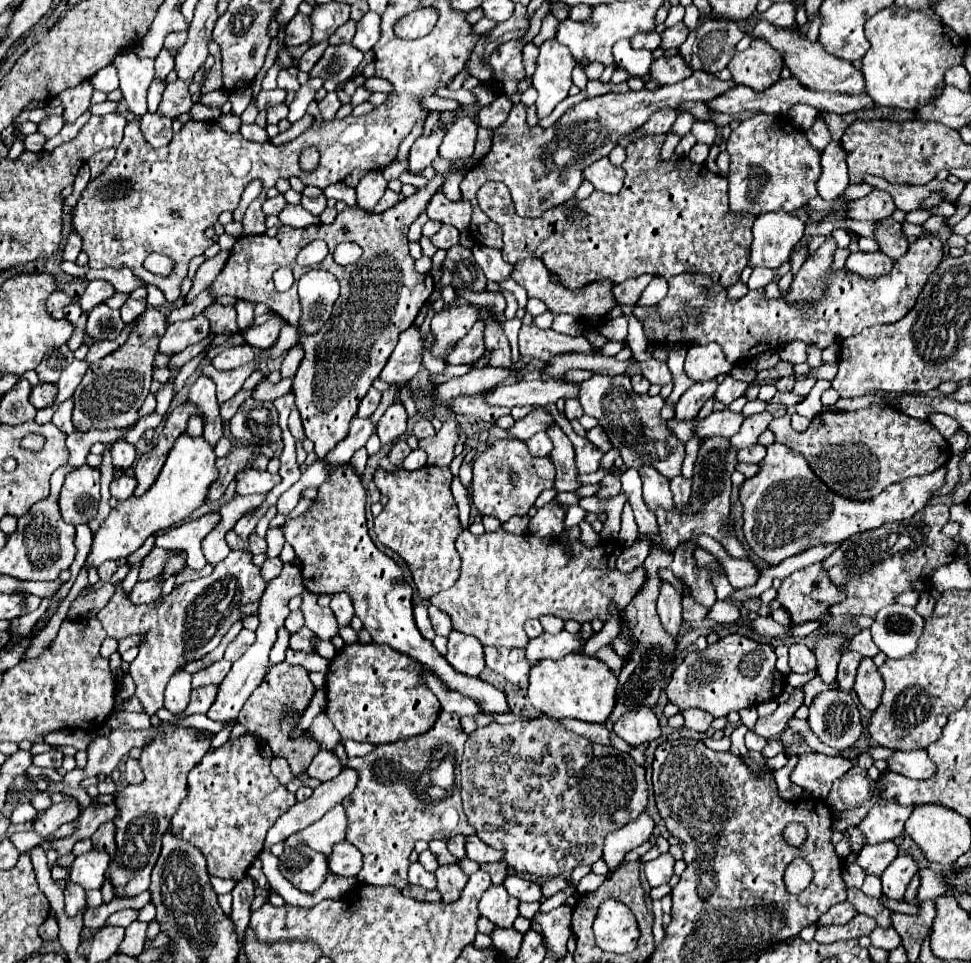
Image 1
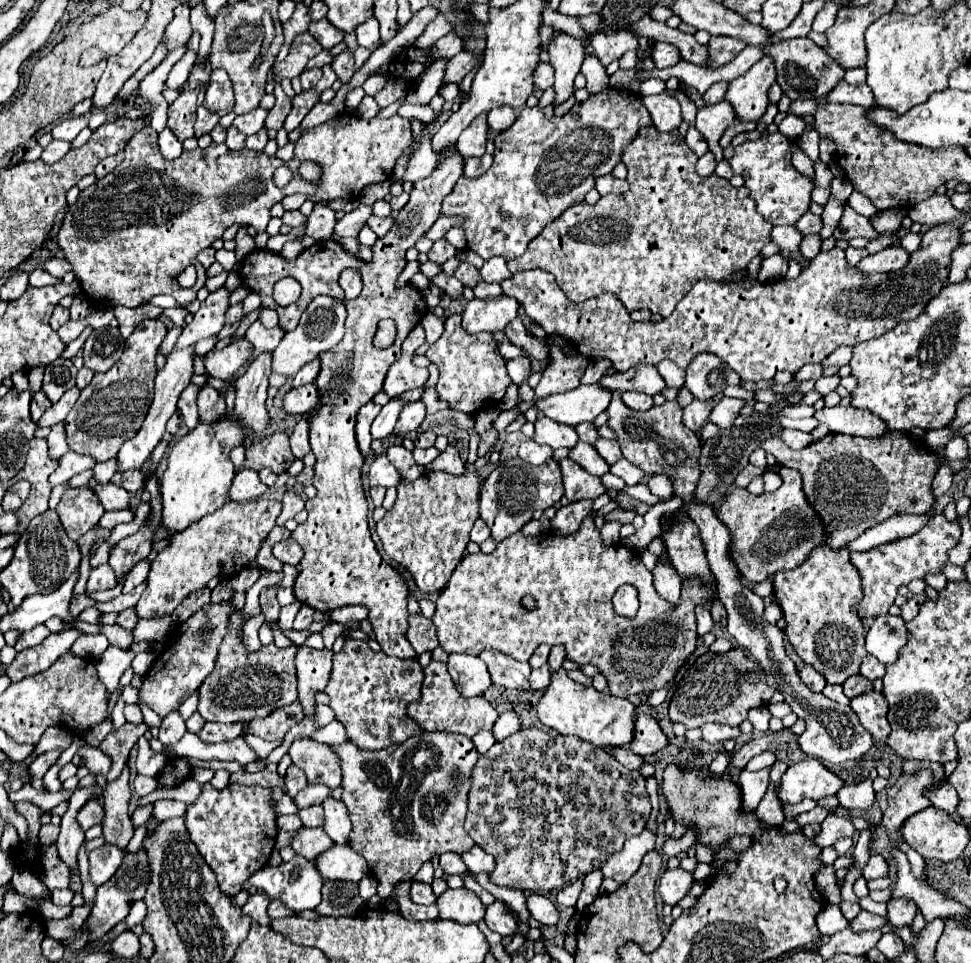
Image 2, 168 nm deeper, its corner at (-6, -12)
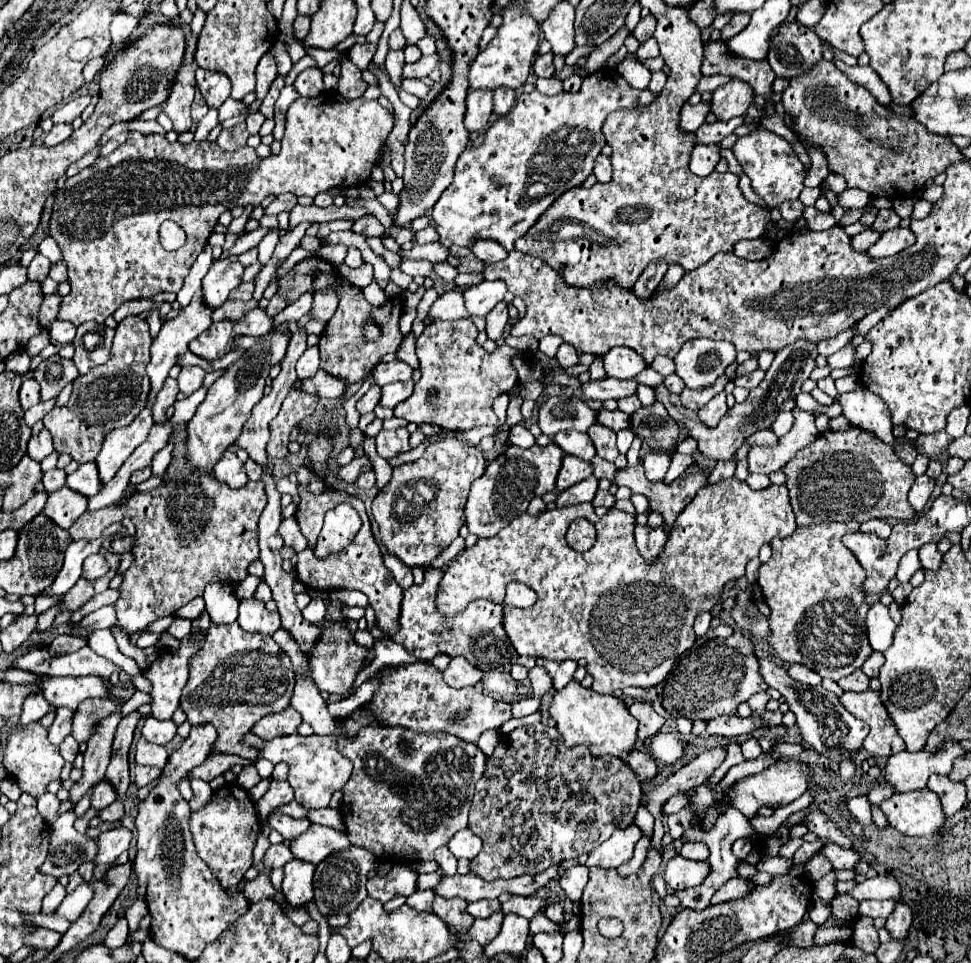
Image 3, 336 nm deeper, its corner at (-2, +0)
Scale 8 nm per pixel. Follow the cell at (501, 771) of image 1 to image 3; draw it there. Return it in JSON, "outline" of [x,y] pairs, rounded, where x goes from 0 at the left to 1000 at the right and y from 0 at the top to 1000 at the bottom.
{"outline":[[[555,750],[530,756],[516,764],[489,816],[483,862],[497,872],[497,883],[485,893],[485,903],[499,914],[514,914],[537,908],[557,908],[570,897],[594,893],[598,887],[607,887],[621,876],[633,862],[652,856],[660,827],[658,806],[640,787],[627,783],[615,787],[605,773],[584,777],[574,756],[565,752]]]}

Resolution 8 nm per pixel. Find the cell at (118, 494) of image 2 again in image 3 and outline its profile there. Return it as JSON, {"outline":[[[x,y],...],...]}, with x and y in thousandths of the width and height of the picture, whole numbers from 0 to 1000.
{"outline":[[[88,480],[83,482],[75,492],[69,494],[69,505],[77,511],[83,511],[88,515],[98,515],[104,511],[106,503],[100,490],[100,482],[98,480]]]}

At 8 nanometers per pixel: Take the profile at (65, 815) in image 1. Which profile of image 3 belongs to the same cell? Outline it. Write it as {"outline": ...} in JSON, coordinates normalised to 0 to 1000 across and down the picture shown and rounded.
{"outline":[[[102,812],[102,814],[96,818],[96,825],[94,825],[94,837],[96,837],[98,841],[106,841],[106,839],[110,839],[114,833],[118,833],[118,820],[114,818],[114,814]]]}

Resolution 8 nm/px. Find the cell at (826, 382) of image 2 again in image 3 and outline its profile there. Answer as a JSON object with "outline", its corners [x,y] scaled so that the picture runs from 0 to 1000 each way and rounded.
{"outline":[[[870,359],[852,372],[852,380],[854,382],[874,382],[878,378],[878,368],[881,368],[881,361]]]}

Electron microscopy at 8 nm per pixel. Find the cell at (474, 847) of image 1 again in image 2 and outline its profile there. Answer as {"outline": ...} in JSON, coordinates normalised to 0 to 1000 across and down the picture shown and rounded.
{"outline":[[[487,879],[485,883],[477,885],[475,891],[477,891],[477,895],[479,895],[479,899],[481,899],[483,906],[502,906],[504,908],[510,901],[508,889],[502,887],[502,885],[497,885],[493,879]]]}

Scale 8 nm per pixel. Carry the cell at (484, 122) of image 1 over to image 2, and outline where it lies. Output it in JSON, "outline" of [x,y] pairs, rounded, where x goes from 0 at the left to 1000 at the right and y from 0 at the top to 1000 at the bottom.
{"outline":[[[522,110],[508,112],[504,116],[504,133],[510,135],[510,137],[518,137],[518,135],[522,135],[530,127],[530,123],[532,120],[530,120],[528,112],[522,112]]]}

